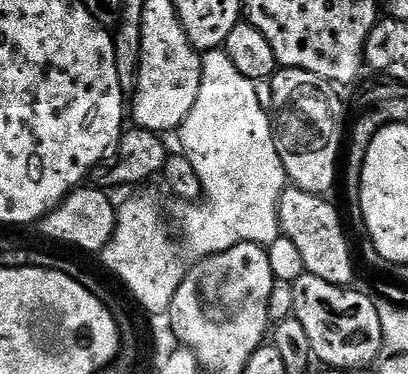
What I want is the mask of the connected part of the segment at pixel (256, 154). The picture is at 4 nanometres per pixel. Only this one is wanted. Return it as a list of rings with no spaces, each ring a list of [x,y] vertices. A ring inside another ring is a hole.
[[[226,50],[202,53],[203,74],[201,90],[193,110],[177,129],[177,137],[183,143],[182,155],[197,170],[201,178],[203,196],[211,205],[195,212],[187,220],[187,244],[196,252],[196,257],[212,256],[229,250],[238,244],[262,244],[269,246],[281,235],[279,227],[279,199],[288,187],[287,171],[277,154],[275,129],[268,109],[259,101],[256,81],[245,78],[229,58]]]

